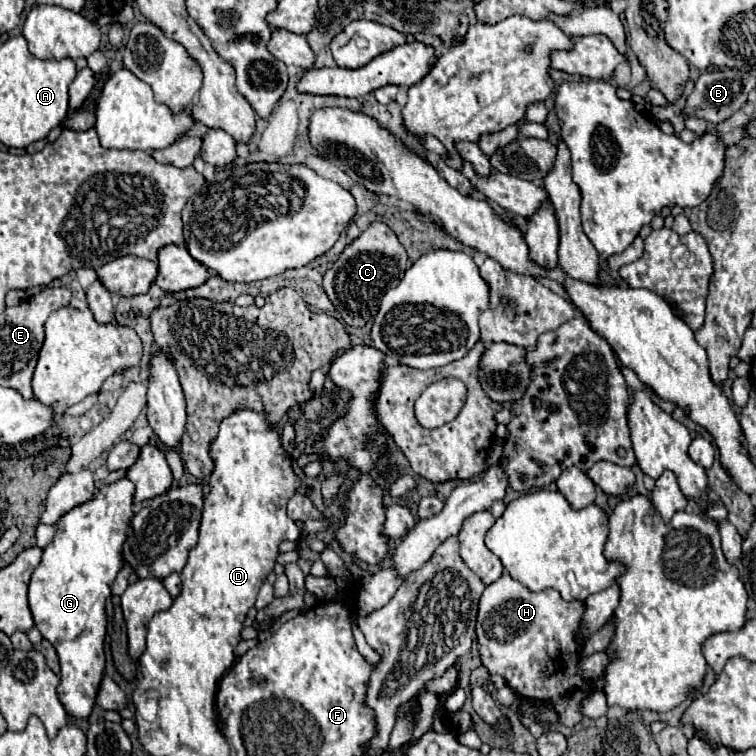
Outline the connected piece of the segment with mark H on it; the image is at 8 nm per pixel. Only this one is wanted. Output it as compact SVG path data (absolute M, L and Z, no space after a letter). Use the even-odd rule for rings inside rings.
M503 572L503 576L497 582L485 588L481 602L479 602L479 616L477 616L475 632L477 632L479 656L481 656L483 666L491 674L501 674L519 696L531 698L535 702L551 704L559 714L559 722L565 726L575 726L583 718L579 714L581 700L591 694L591 684L587 684L583 678L575 674L577 660L581 656L581 644L577 640L577 630L579 630L583 610L585 610L583 602L579 600L565 602L561 600L559 592L555 592L553 588L531 592L523 588L517 580L513 580L507 572Z

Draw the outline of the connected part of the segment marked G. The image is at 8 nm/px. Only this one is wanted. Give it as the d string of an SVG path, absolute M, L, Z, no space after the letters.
M119 478L111 482L109 486L97 488L95 496L67 514L59 518L55 524L57 534L53 542L43 550L41 562L35 568L29 584L29 606L35 620L35 626L39 628L41 636L49 640L61 662L61 684L57 688L59 698L69 714L75 718L87 718L91 714L91 708L95 704L95 694L99 688L99 682L103 678L105 670L105 652L103 652L103 640L105 640L105 600L111 596L111 584L117 576L117 572L123 568L123 544L127 536L131 534L131 518L135 516L135 484L127 478Z

